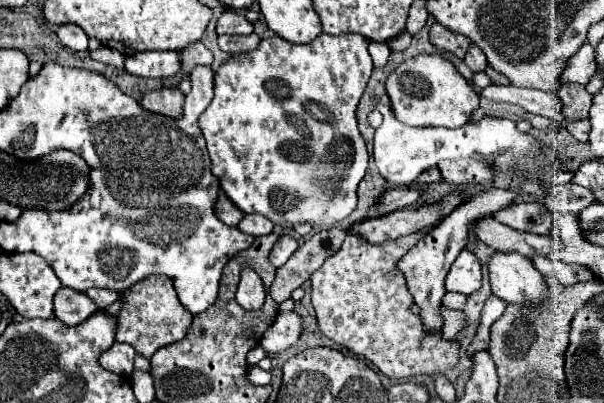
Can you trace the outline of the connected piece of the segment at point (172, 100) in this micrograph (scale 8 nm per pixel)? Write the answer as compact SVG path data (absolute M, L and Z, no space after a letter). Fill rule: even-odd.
M163 88L157 92L145 92L141 106L149 112L165 114L165 116L181 116L181 106L183 106L183 94L177 88Z

